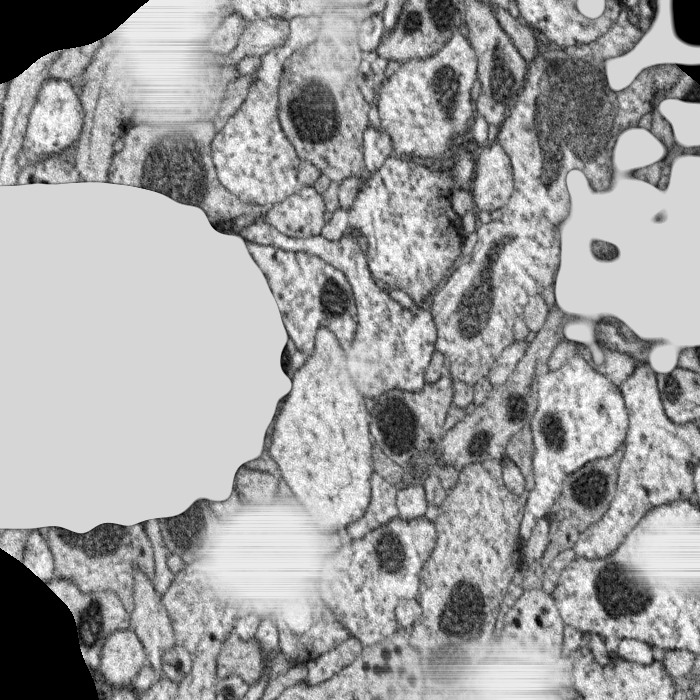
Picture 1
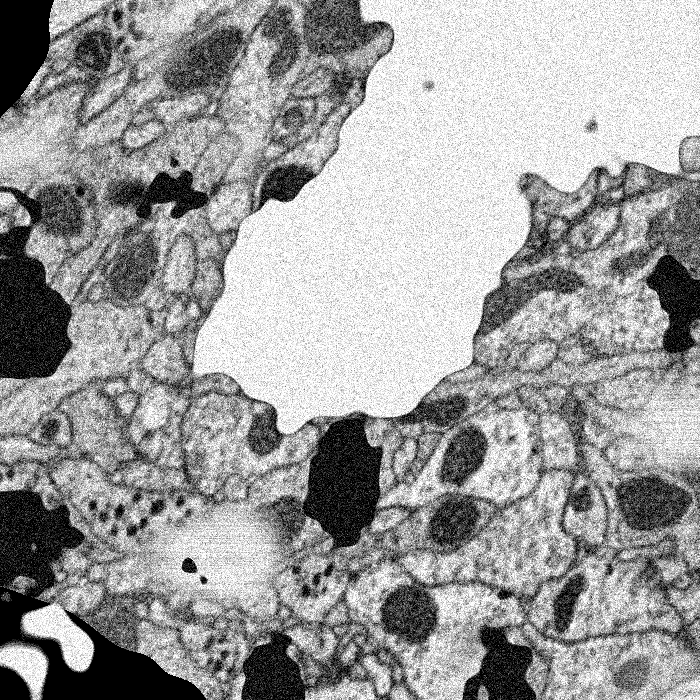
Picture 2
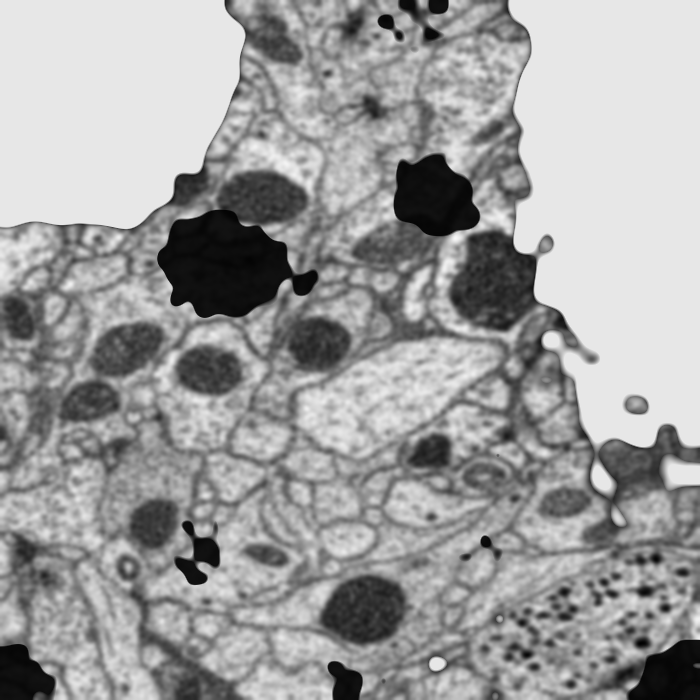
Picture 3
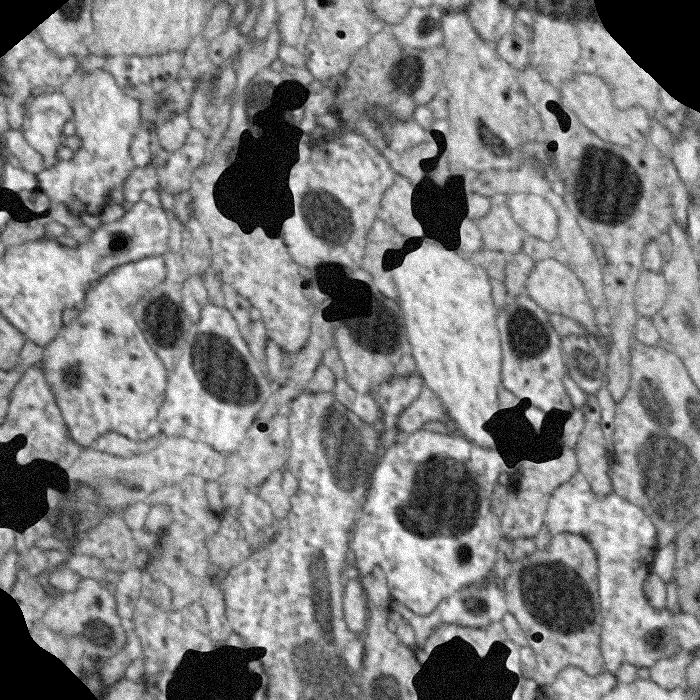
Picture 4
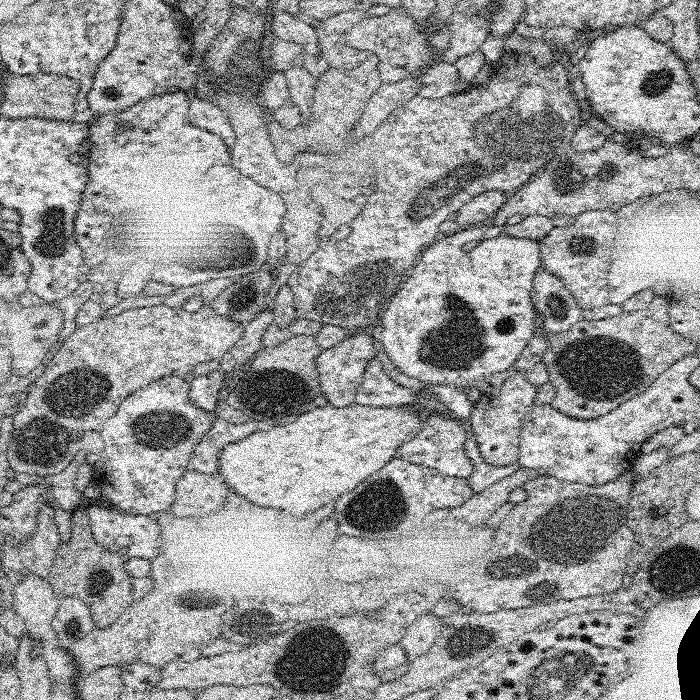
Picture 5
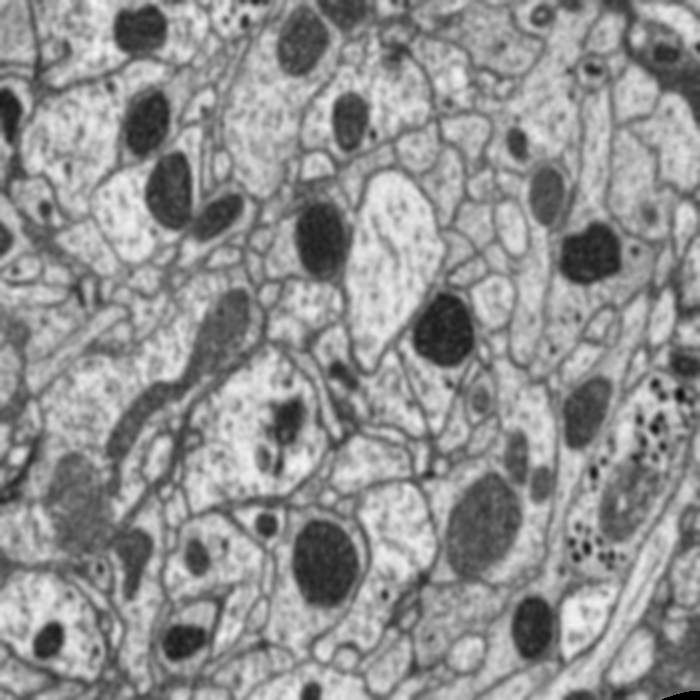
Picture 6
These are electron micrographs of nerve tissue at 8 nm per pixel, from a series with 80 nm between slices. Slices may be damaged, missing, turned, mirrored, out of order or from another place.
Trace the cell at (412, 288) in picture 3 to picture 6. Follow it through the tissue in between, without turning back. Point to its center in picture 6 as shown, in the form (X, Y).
(385, 396)

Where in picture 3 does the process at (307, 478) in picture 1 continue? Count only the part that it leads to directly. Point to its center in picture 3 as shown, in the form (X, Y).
(397, 391)

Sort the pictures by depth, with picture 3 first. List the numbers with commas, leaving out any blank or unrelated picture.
3, 4, 5, 6, 2, 1

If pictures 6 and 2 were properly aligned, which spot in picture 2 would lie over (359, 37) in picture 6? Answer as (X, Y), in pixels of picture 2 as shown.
(222, 498)

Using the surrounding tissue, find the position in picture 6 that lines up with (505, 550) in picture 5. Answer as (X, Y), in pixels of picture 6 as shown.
(497, 455)

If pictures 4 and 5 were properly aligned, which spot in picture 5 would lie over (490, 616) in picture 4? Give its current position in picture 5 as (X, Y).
(575, 304)

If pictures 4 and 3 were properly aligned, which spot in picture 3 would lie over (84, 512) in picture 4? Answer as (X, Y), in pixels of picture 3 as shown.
(279, 0)

